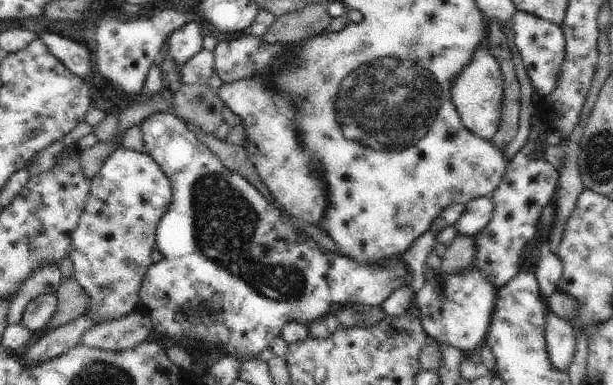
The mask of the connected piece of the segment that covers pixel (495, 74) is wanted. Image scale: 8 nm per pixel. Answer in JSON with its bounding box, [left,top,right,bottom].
[451,29,504,141]

